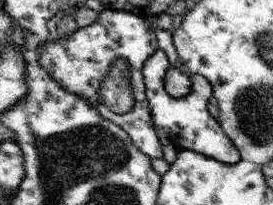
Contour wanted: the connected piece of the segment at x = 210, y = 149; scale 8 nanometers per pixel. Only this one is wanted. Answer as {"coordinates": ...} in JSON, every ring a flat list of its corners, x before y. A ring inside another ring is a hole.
{"coordinates":[[162,49,157,50,144,66,147,99,151,105,154,124,165,130,170,144,175,146,176,150,193,150,199,157,207,156,210,159,218,159,220,162,228,164,238,162,240,160,239,150,223,131,219,120,212,117,208,111,208,100,213,96,212,85,208,83,208,78,194,74,190,94,184,98,174,98,164,90,164,78,166,78,166,73,170,67,168,57]]}

